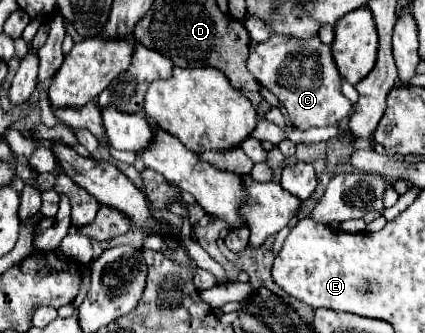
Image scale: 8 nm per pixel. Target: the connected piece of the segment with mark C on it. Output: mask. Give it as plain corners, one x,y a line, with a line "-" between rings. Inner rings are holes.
270,37
268,41
260,41
250,51
246,67
268,91
272,91
280,99
282,107
286,107
294,127
298,127
298,129
330,127
330,125
340,123
342,119
346,119
352,113
352,103
340,91
342,77
336,69
336,63
332,61
330,47
324,45
318,37
306,39
306,41
286,41
286,37

